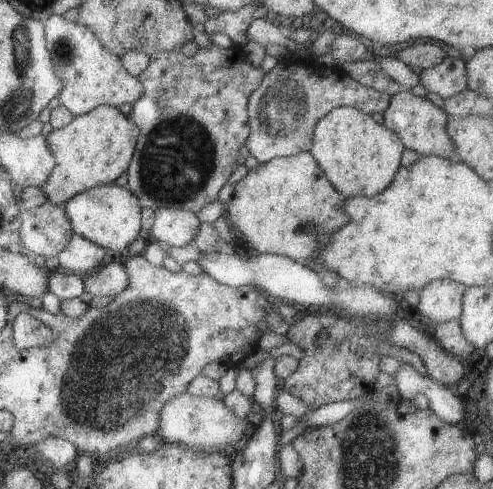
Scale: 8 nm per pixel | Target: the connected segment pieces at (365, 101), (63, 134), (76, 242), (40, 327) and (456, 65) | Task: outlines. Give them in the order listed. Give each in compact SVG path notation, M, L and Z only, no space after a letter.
M277 60L276 65L263 73L261 82L259 86L251 94L249 94L248 103L247 103L247 114L248 114L248 125L250 126L250 133L246 140L246 145L250 155L255 158L255 160L259 164L267 163L268 160L271 160L275 157L292 157L296 154L303 153L304 151L309 151L311 145L313 144L313 129L318 120L321 120L333 107L351 107L357 110L360 110L363 114L372 115L375 112L383 112L388 105L388 100L390 99L390 95L367 88L358 82L355 82L345 71L339 69L338 67L328 66L323 72L319 72L319 70L315 70L315 68L307 68L307 65L315 65L307 64L307 61L299 62L299 60L293 62L289 61L289 64L285 64L284 60Z
M109 105L96 106L82 115L74 116L69 124L53 129L44 139L47 148L54 158L54 165L49 176L39 188L47 200L56 205L63 205L74 194L93 188L94 186L113 183L124 171L131 160L139 129L115 107Z
M73 233L63 250L57 253L56 259L60 270L79 275L95 268L103 256L105 249L102 246Z
M20 312L12 322L12 339L18 349L44 347L54 342L54 332L45 323L26 312Z
M448 56L439 64L422 69L418 79L425 89L442 99L455 96L468 86L465 62Z

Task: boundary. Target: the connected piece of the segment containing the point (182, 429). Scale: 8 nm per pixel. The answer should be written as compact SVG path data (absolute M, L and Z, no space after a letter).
M185 391L170 398L160 408L155 436L160 442L167 441L204 451L230 450L243 436L245 423L245 420L234 416L220 398L198 397Z

